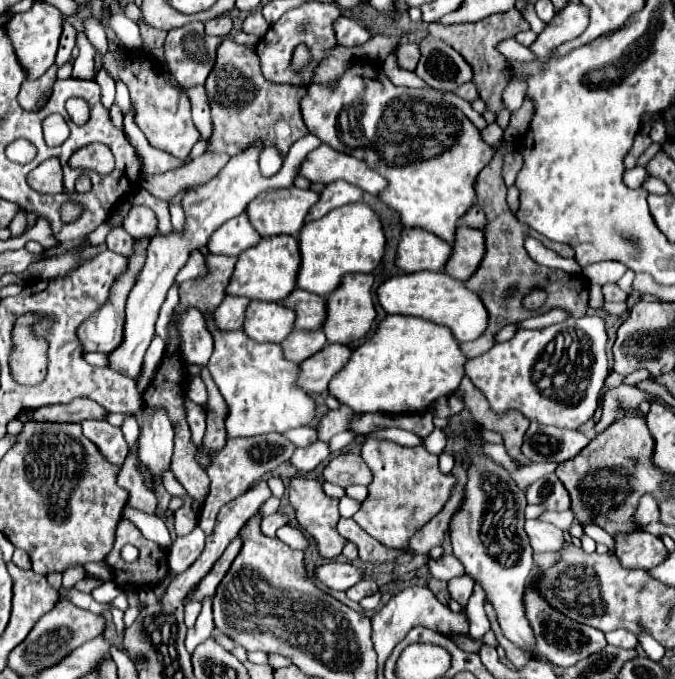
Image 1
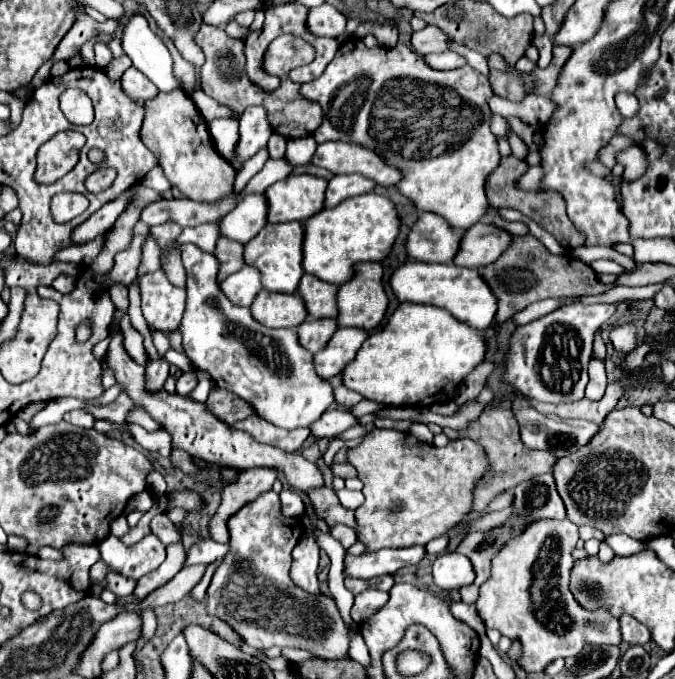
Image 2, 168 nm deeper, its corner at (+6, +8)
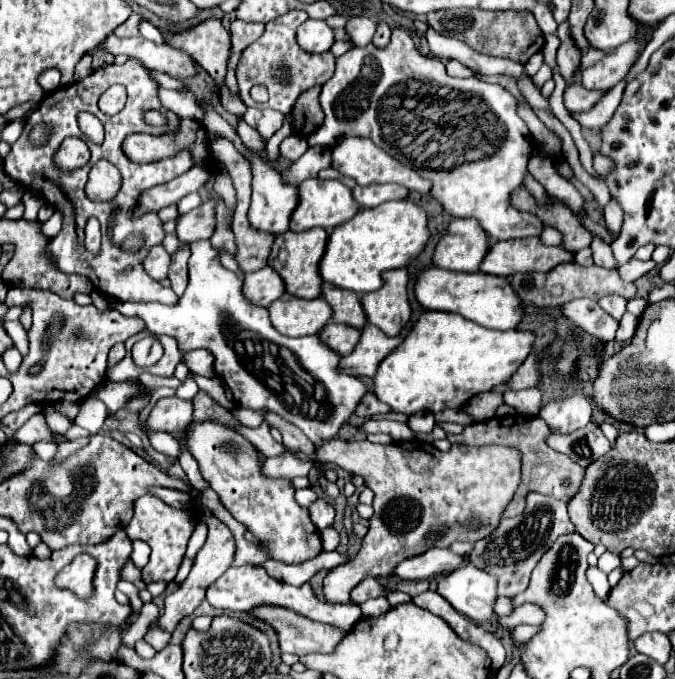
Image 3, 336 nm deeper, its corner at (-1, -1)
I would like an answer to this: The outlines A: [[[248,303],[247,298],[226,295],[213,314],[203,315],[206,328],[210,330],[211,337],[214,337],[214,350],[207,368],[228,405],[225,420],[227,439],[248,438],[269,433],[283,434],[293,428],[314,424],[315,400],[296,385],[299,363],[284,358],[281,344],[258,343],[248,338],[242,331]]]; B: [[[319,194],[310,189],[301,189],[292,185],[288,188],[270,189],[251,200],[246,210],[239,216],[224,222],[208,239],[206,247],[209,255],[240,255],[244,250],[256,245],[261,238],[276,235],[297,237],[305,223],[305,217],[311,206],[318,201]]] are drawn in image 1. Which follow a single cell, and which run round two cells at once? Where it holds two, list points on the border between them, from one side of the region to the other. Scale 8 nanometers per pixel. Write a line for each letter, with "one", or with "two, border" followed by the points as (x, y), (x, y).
A: two, border (213, 313), (212, 321), (219, 330), (240, 329)
B: two, border (245, 210), (253, 229), (261, 237)

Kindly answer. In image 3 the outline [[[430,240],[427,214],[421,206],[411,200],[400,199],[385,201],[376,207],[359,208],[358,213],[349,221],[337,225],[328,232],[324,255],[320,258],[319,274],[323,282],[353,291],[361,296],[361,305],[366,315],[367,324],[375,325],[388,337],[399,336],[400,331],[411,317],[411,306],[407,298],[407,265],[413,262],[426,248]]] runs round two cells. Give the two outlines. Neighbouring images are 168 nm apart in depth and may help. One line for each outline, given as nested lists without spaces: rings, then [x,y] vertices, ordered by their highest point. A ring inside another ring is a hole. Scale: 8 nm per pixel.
[[[407,198],[385,201],[376,207],[359,208],[354,218],[328,232],[324,255],[320,258],[320,279],[362,297],[380,289],[384,271],[406,268],[424,251],[429,240],[425,210]]]
[[[406,267],[384,271],[380,289],[361,297],[367,324],[375,325],[388,337],[399,336],[412,314],[406,294],[407,270]]]

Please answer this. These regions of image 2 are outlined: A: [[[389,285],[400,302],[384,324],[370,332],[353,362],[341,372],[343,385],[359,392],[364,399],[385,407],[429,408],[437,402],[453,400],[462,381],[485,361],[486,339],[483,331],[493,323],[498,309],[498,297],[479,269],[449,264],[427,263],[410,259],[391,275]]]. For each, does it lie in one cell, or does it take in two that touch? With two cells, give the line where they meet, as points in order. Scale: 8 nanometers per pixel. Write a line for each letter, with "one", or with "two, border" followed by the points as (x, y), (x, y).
A: two, border (400, 303), (410, 301), (444, 307), (455, 317), (482, 333)

